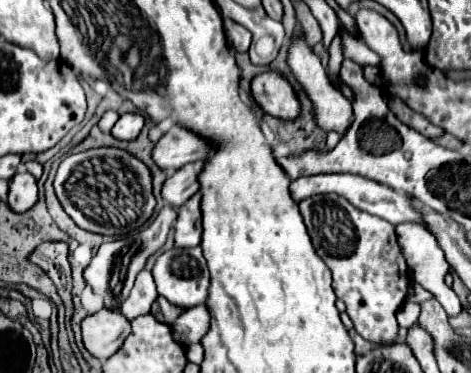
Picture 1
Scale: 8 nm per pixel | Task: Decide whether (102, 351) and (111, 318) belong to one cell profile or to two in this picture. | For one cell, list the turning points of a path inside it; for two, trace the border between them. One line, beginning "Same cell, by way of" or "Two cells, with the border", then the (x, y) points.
Same cell, by way of (108, 335)

